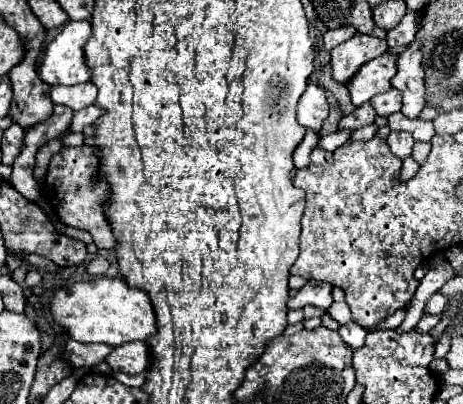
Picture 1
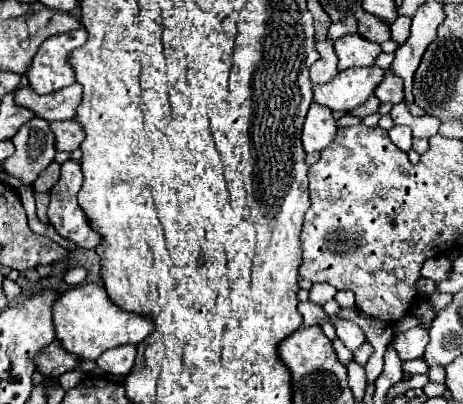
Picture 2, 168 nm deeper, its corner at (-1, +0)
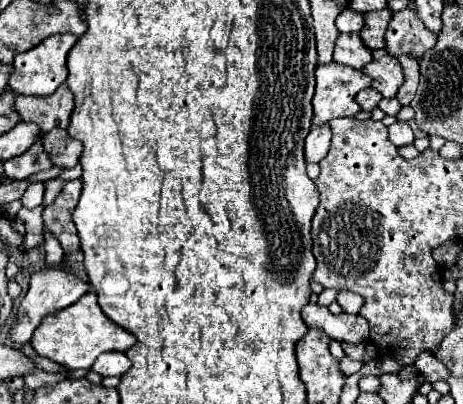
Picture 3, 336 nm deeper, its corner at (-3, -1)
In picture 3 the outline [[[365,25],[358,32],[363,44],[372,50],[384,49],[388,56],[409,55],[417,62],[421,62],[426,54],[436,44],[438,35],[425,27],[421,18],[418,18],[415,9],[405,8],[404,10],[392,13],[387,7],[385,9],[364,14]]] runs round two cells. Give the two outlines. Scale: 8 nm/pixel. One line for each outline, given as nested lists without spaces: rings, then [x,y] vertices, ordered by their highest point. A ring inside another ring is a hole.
[[[387,7],[385,9],[369,12],[364,14],[365,25],[358,32],[363,44],[372,50],[384,49],[385,33],[387,31],[389,21],[391,21],[392,12]]]
[[[405,8],[392,13],[384,37],[388,56],[409,55],[421,62],[423,55],[435,46],[438,35],[425,27],[415,9]]]

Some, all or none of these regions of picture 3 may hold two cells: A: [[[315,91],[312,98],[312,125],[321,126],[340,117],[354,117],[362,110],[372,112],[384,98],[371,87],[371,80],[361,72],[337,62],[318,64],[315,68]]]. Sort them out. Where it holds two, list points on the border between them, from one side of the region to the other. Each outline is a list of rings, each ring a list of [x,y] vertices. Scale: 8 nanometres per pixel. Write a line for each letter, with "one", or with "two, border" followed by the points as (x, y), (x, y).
A: two, border (370, 87), (364, 87), (354, 97), (354, 101), (362, 109)

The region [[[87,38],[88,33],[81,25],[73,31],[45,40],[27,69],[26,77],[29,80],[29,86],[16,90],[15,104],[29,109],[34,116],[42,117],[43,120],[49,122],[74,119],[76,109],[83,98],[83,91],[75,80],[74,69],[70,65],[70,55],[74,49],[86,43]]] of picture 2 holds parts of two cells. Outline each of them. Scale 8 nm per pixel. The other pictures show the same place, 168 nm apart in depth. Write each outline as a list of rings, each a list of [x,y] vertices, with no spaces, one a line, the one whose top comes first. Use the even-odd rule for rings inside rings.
[[[82,25],[60,35],[45,40],[34,55],[26,77],[29,87],[46,95],[54,93],[76,83],[73,67],[70,65],[70,55],[87,42],[88,33]]]
[[[77,82],[46,95],[35,93],[29,86],[23,87],[16,90],[14,96],[16,105],[29,109],[34,116],[49,122],[74,119],[82,98],[82,87]]]

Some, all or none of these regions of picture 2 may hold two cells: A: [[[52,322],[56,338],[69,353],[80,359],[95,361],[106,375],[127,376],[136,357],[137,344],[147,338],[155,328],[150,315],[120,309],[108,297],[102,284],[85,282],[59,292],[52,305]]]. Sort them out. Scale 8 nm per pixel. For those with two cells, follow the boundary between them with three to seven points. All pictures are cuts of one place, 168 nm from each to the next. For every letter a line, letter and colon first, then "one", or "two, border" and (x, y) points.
A: two, border (135, 346), (132, 343), (126, 343), (108, 348), (96, 361)

